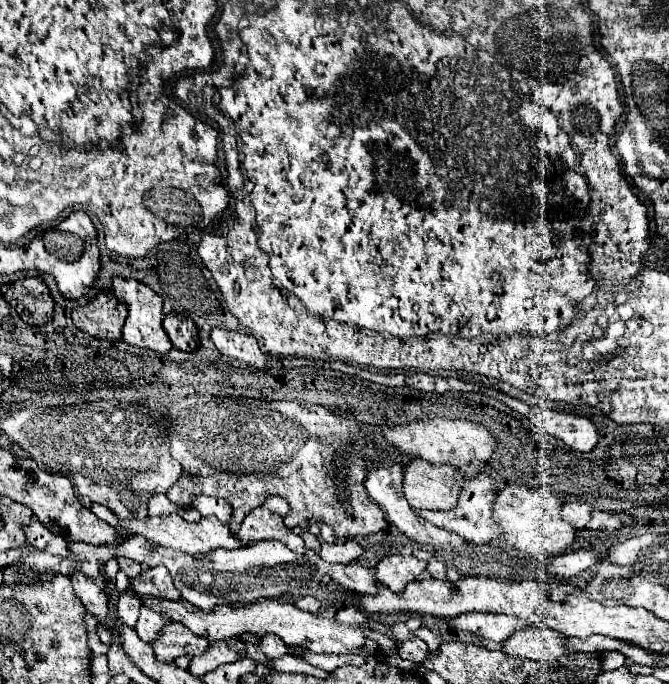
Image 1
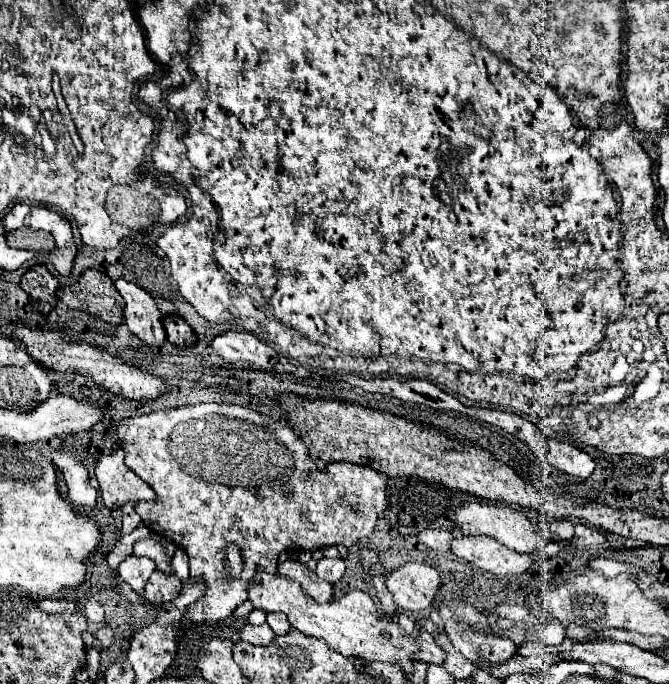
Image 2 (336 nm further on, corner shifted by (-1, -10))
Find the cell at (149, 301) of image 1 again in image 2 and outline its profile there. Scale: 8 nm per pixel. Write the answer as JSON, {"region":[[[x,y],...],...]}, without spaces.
{"region":[[[115,280],[115,286],[125,300],[123,316],[129,330],[145,344],[163,346],[163,342],[167,340],[167,334],[161,322],[161,312],[153,296],[127,280]]]}

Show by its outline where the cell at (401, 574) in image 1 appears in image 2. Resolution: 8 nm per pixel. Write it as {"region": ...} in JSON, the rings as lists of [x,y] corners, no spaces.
{"region":[[[405,564],[387,576],[387,588],[395,604],[405,612],[427,610],[441,586],[435,568],[427,564]]]}

